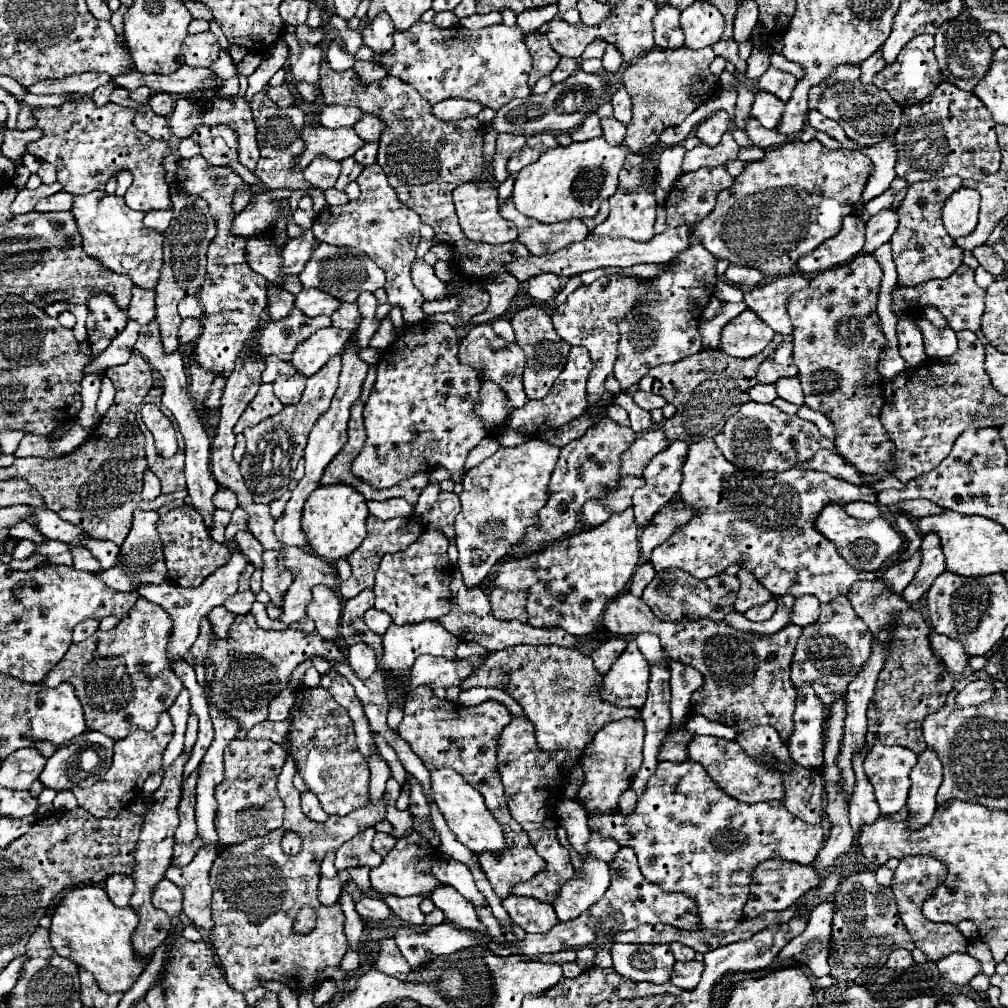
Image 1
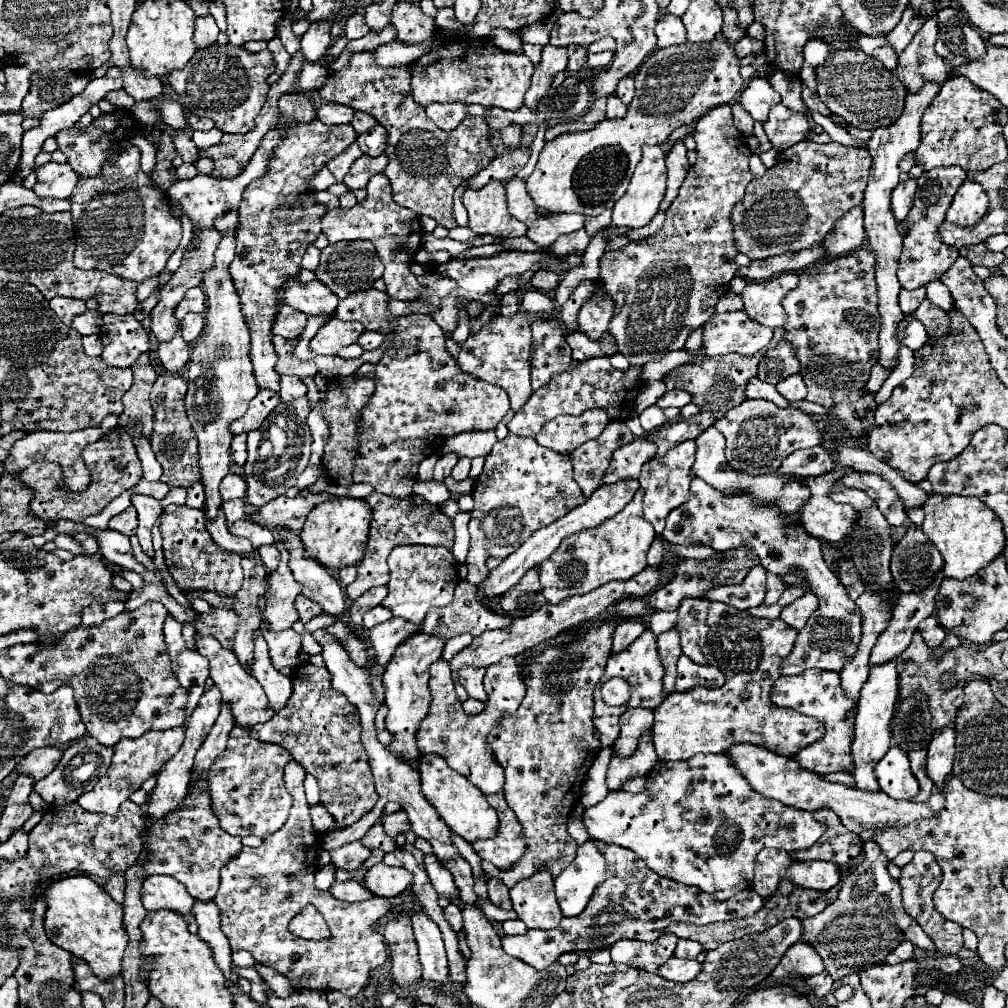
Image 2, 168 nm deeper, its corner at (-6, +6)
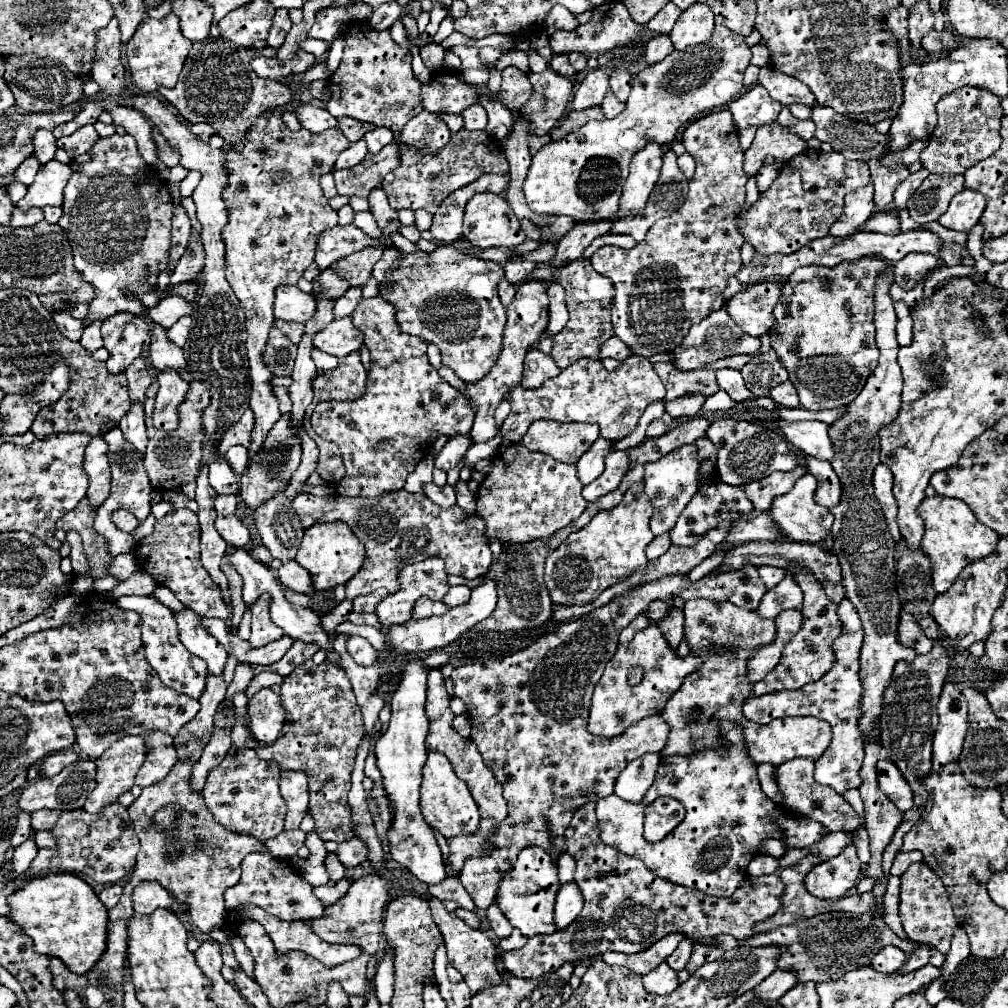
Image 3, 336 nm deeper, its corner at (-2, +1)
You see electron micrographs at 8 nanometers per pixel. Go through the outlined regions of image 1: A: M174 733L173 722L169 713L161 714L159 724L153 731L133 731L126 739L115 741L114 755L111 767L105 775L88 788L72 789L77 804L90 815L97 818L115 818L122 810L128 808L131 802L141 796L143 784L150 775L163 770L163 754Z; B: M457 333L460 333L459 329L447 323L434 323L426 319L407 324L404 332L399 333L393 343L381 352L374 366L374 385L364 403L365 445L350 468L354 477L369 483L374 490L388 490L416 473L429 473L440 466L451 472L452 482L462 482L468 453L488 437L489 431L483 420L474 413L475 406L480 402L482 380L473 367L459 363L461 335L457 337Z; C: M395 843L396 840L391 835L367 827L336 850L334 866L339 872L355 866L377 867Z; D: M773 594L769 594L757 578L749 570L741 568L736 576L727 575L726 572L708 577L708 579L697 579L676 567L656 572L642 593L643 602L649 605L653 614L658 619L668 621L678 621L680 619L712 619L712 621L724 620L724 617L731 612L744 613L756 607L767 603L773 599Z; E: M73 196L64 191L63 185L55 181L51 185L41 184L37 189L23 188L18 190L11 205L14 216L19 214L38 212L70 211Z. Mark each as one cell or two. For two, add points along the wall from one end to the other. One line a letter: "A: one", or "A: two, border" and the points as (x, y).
A: one
B: one
C: two, border (376, 832), (372, 837), (371, 847), (383, 857)
D: two, border (736, 576), (739, 588), (733, 599), (732, 606), (734, 611)
E: two, border (63, 191), (41, 198), (34, 205), (34, 210)

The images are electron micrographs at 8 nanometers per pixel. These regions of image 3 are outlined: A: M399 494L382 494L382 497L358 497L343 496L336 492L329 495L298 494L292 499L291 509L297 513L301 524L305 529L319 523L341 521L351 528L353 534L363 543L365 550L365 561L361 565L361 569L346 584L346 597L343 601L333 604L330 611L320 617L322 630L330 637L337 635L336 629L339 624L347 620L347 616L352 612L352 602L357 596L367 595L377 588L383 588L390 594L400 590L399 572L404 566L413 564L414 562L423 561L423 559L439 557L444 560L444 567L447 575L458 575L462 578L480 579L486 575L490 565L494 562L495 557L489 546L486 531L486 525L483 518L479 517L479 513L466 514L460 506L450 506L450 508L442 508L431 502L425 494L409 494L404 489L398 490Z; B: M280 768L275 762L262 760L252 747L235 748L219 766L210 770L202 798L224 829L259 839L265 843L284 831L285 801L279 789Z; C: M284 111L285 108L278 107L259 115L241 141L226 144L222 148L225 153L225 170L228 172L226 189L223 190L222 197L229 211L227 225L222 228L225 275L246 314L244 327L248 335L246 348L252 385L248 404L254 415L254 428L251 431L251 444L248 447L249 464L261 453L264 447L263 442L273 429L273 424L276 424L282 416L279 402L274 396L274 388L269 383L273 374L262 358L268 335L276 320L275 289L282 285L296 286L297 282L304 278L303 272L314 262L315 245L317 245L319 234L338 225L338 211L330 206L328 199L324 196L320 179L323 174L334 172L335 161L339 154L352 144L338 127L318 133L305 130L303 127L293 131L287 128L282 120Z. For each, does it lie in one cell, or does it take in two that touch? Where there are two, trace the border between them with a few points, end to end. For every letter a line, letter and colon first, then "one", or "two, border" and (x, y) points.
A: one
B: one
C: one

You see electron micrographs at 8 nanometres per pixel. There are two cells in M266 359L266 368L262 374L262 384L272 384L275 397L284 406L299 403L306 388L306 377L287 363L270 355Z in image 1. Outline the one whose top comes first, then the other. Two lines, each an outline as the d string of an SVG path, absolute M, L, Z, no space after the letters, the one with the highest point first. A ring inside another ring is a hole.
M270 355L266 359L266 368L262 374L262 384L275 383L280 376L292 376L297 374L297 370L293 368L292 363L287 363L277 358L275 355Z
M299 372L292 376L280 376L272 383L275 397L284 406L299 403L306 388L306 377Z

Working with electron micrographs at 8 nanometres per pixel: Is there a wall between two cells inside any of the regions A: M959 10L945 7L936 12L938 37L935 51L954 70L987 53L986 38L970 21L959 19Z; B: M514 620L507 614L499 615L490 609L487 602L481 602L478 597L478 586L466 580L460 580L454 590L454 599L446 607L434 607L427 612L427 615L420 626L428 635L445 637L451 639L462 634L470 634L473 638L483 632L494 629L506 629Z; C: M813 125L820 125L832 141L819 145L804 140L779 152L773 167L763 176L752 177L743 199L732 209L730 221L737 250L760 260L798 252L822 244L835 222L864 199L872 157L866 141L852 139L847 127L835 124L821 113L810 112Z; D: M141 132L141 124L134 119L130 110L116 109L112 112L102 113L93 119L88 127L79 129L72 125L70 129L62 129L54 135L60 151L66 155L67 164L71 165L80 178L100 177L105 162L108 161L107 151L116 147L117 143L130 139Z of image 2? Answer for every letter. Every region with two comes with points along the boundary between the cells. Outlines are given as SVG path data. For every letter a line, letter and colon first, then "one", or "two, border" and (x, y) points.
A: one
B: one
C: two, border (832, 141), (835, 140), (847, 145), (865, 148)
D: one

